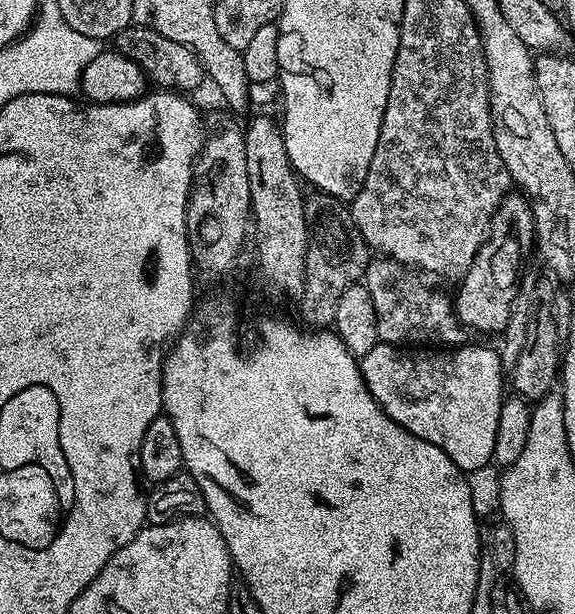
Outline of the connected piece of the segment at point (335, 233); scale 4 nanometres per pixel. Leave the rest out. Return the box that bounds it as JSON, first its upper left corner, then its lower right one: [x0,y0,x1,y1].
[300,193,372,329]

